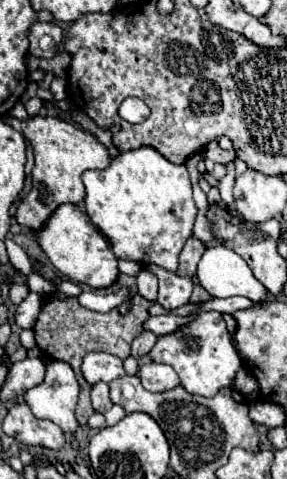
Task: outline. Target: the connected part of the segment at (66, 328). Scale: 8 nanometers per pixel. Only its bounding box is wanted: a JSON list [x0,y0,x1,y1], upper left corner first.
[32,293,154,427]

